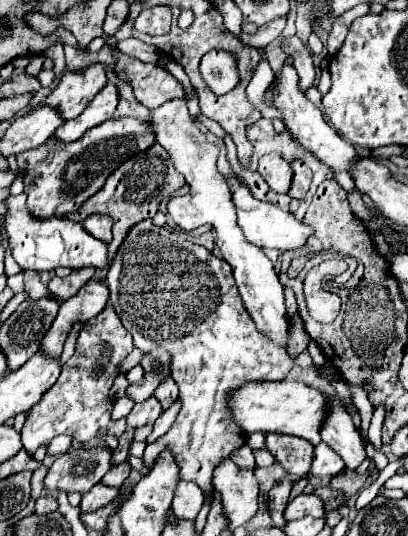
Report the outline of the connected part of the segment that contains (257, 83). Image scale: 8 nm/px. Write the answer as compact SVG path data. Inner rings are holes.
M258 50L258 52L261 56L261 61L246 88L247 98L254 106L261 110L263 118L283 120L283 116L278 109L269 107L264 103L263 96L273 81L275 74L269 65L265 51Z

